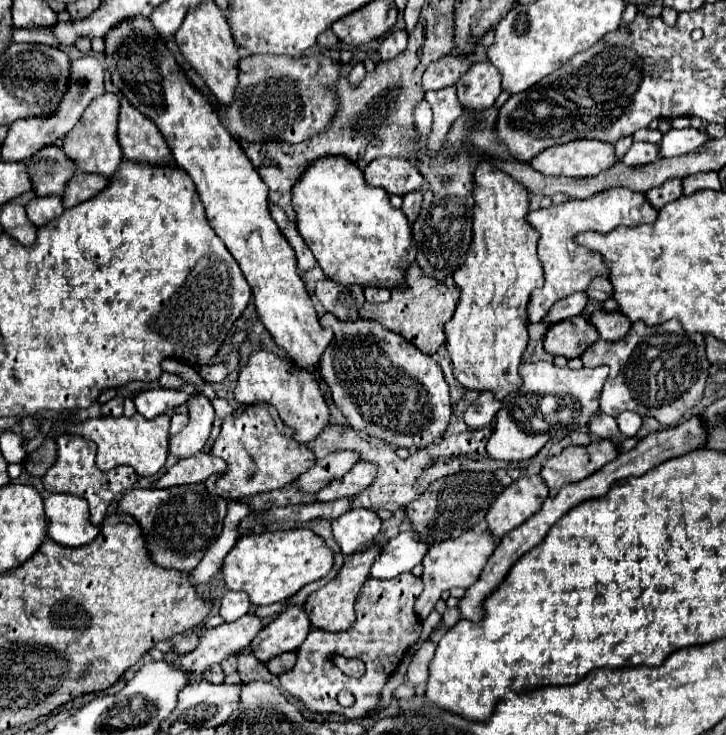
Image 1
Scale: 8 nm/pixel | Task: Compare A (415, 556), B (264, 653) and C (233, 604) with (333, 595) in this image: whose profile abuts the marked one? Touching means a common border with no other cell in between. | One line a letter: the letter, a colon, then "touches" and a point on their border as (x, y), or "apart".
A: touches (374, 560)
B: touches (307, 616)
C: apart

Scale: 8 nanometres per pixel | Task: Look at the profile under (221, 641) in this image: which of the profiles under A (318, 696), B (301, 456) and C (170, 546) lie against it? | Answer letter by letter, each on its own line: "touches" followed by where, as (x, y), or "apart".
A: apart
B: apart
C: apart

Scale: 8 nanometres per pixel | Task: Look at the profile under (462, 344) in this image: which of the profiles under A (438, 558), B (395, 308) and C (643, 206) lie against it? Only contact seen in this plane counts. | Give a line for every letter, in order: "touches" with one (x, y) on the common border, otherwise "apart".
A: apart
B: touches (453, 312)
C: touches (539, 261)

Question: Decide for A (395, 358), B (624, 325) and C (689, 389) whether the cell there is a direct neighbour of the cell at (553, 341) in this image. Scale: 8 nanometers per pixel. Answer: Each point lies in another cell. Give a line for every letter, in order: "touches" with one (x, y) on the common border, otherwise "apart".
A: apart
B: touches (594, 326)
C: touches (589, 346)

